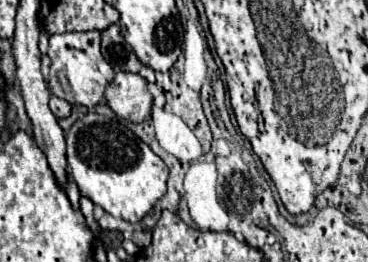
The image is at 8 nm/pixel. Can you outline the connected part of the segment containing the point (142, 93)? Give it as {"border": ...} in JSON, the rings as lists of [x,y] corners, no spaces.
{"border":[[[116,73],[112,83],[106,87],[106,101],[118,117],[132,123],[142,123],[152,111],[148,81],[136,73]]]}

